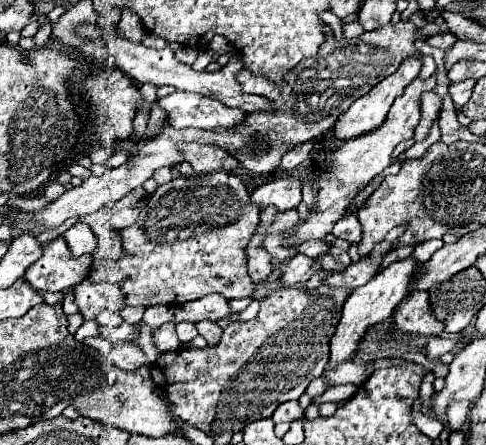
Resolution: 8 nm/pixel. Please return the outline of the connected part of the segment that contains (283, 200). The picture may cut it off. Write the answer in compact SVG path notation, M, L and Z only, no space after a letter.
M275 176L271 182L259 186L253 194L251 200L259 208L265 206L275 206L279 212L297 208L301 202L301 186L303 182L293 176Z

